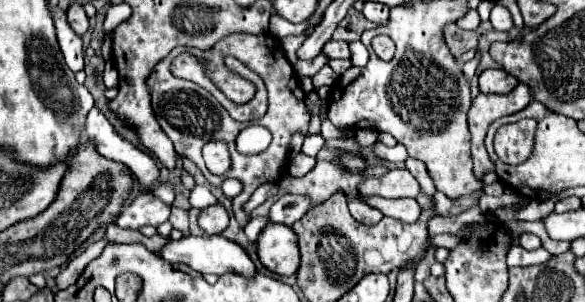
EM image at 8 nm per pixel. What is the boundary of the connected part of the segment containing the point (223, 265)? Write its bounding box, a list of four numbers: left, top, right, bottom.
[158,235,256,275]

